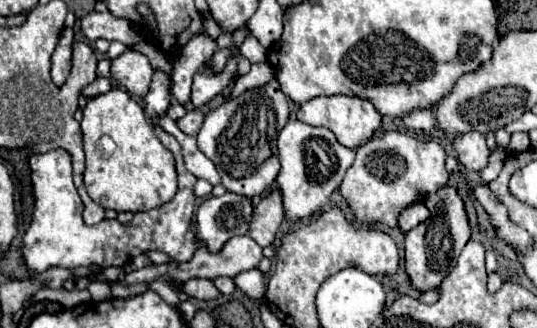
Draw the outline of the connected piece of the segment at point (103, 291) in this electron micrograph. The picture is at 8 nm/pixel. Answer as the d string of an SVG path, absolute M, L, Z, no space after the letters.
M93 281L89 285L89 291L91 291L93 301L105 301L111 297L111 287L107 283L101 283L101 281Z

